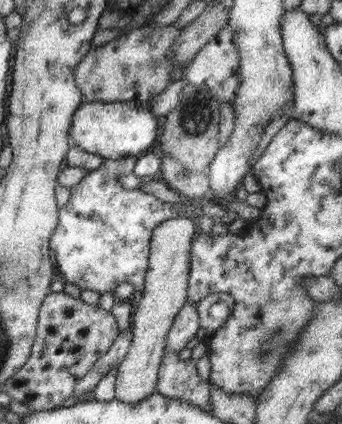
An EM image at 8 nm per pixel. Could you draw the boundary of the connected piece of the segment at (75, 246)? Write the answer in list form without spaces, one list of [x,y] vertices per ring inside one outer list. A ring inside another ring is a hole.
[[[127,156],[116,160],[103,159],[101,167],[88,171],[79,183],[70,188],[69,201],[66,206],[59,209],[58,226],[49,239],[50,249],[55,251],[57,269],[63,273],[67,283],[102,294],[113,292],[119,283],[127,281],[134,286],[136,291],[142,292],[148,270],[152,231],[168,219],[184,216],[184,214],[177,213],[175,210],[177,206],[193,209],[193,205],[189,202],[165,203],[159,197],[141,189],[123,187],[118,177],[133,172],[137,160],[138,156]]]

